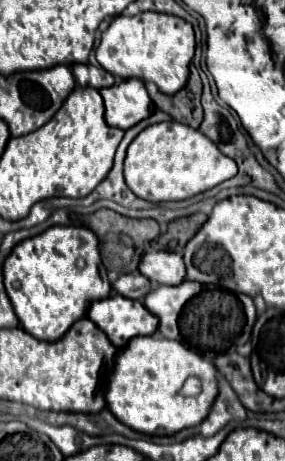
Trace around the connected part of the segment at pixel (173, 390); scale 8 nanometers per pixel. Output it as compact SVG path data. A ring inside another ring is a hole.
M134 337L116 357L116 369L110 375L106 401L108 409L128 427L148 435L174 435L182 429L196 427L212 409L218 393L218 369L198 353L192 353L178 341L164 337ZM188 375L202 379L202 393L196 397L182 397L178 391Z

